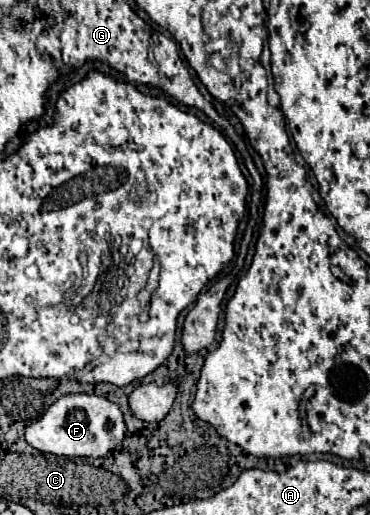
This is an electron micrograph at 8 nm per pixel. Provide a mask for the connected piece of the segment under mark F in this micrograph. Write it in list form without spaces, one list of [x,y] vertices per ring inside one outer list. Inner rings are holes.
[[[67,394],[25,430],[25,440],[39,452],[65,458],[103,458],[125,438],[125,422],[117,404],[103,396]]]

